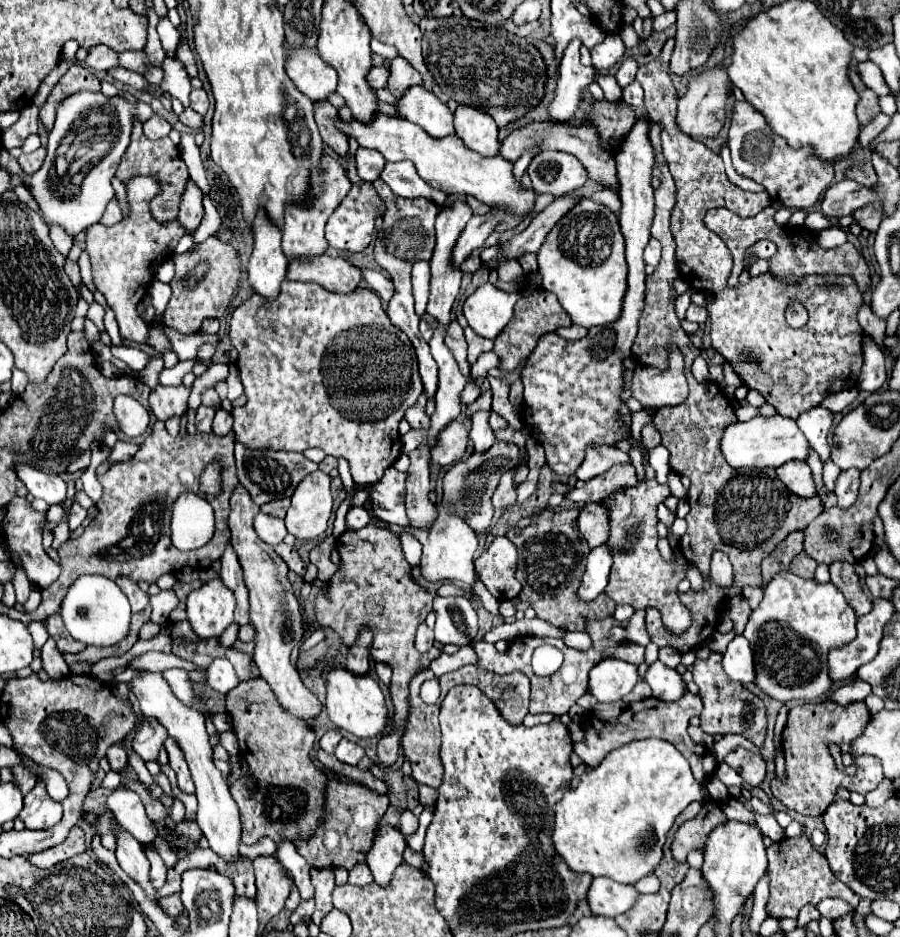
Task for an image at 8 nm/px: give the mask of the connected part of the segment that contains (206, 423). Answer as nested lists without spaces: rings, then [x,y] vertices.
[[[201,405],[197,409],[197,431],[211,431],[211,421],[215,415],[215,407]]]

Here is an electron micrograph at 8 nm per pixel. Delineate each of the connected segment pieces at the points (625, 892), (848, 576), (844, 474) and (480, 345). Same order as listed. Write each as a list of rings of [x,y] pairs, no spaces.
[[[595,877],[587,891],[587,901],[593,915],[617,917],[633,907],[637,895],[639,893],[633,885],[623,885],[607,877]]]
[[[831,563],[831,583],[835,583],[847,597],[849,605],[853,605],[857,617],[869,613],[871,609],[871,599],[863,593],[859,575],[855,573],[855,567],[851,563]]]
[[[855,467],[841,471],[841,475],[837,477],[837,483],[835,483],[837,505],[841,509],[847,509],[849,505],[853,505],[853,501],[857,499],[857,489],[859,489],[859,471]]]
[[[465,327],[465,337],[467,337],[467,345],[469,345],[469,363],[473,365],[477,361],[477,357],[485,351],[493,349],[493,341],[491,339],[483,339],[479,337],[471,327]]]

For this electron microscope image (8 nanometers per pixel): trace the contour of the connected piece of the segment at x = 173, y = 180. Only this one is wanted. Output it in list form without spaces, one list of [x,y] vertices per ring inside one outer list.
[[[141,123],[135,125],[133,129],[133,141],[125,153],[125,157],[121,159],[121,165],[117,169],[117,179],[121,183],[127,183],[129,179],[137,177],[137,175],[151,175],[159,181],[161,189],[159,193],[151,199],[149,203],[149,209],[151,209],[151,215],[153,219],[157,219],[157,223],[169,223],[173,221],[177,215],[179,215],[179,203],[181,203],[181,195],[185,191],[185,185],[187,185],[187,179],[189,179],[189,173],[187,173],[187,165],[183,163],[181,155],[179,155],[179,149],[177,145],[173,143],[171,145],[171,139],[169,137],[163,137],[163,139],[157,139],[157,141],[151,141],[143,135],[143,129],[141,129]]]

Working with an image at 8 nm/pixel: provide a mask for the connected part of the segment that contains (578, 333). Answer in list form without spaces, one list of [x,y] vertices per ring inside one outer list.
[[[571,325],[571,327],[567,327],[567,329],[559,329],[557,333],[559,333],[561,337],[567,337],[569,341],[573,341],[573,339],[581,339],[581,337],[585,337],[585,335],[587,335],[587,329],[585,329],[585,327]]]

